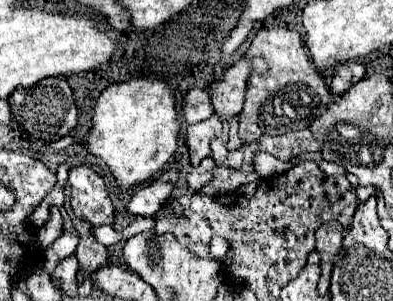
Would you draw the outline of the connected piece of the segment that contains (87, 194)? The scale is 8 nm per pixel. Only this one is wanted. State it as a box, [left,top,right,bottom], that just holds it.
[69,165,113,225]

